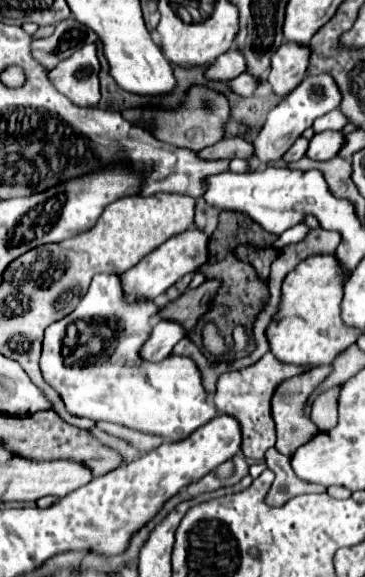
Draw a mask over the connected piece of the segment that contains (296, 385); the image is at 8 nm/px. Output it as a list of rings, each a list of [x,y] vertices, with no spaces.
[[[325,365],[325,367],[315,367],[299,377],[293,377],[293,379],[287,379],[285,383],[281,383],[273,395],[273,419],[275,419],[275,425],[277,425],[277,445],[275,449],[279,449],[279,453],[287,455],[287,457],[293,457],[293,453],[305,443],[305,441],[311,441],[319,429],[317,425],[311,421],[311,417],[305,413],[305,407],[307,407],[307,401],[309,397],[317,391],[317,387],[333,373],[333,365]]]

